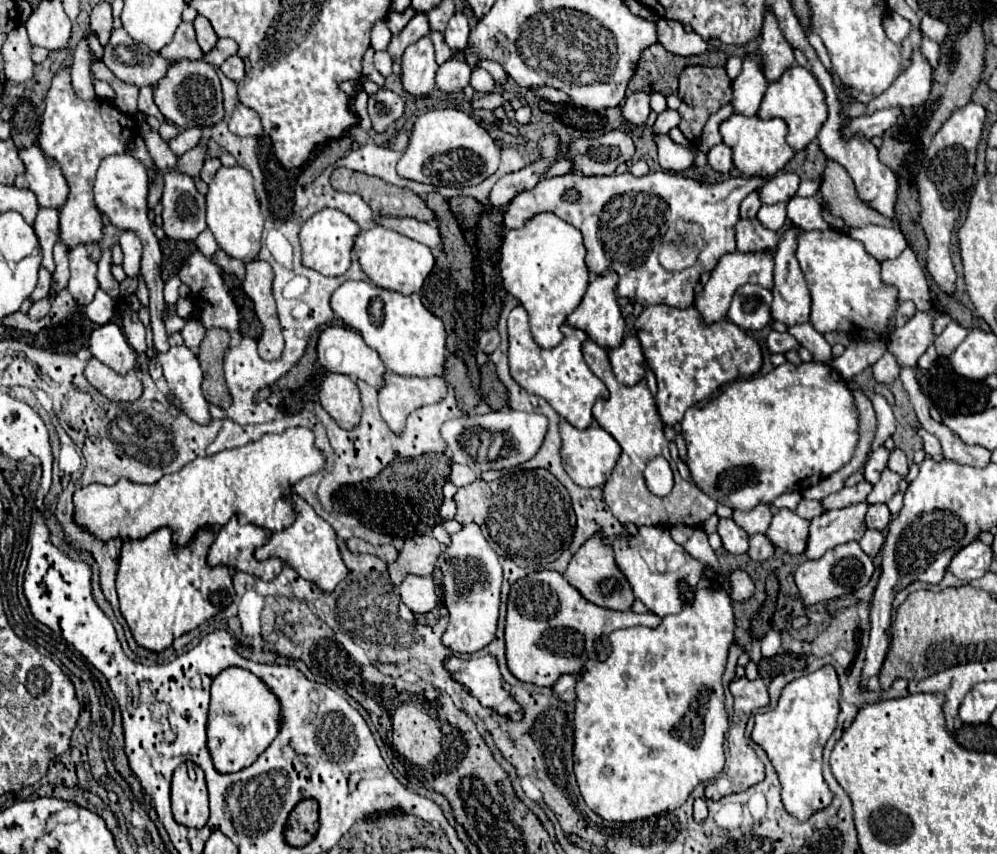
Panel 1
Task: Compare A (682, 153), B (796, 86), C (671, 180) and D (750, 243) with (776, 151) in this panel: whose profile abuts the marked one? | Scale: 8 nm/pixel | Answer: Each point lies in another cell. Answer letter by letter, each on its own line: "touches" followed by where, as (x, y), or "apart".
A: apart
B: touches (785, 125)
C: touches (752, 176)
D: apart

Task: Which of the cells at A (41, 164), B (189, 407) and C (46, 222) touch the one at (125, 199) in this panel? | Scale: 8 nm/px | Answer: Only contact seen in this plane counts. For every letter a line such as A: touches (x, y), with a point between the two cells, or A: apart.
A: apart
B: touches (164, 351)
C: apart

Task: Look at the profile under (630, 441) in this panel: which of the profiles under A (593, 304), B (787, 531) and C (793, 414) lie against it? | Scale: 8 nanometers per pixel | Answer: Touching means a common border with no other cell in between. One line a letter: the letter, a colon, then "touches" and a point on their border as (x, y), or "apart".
A: touches (598, 344)
B: apart
C: touches (703, 491)

